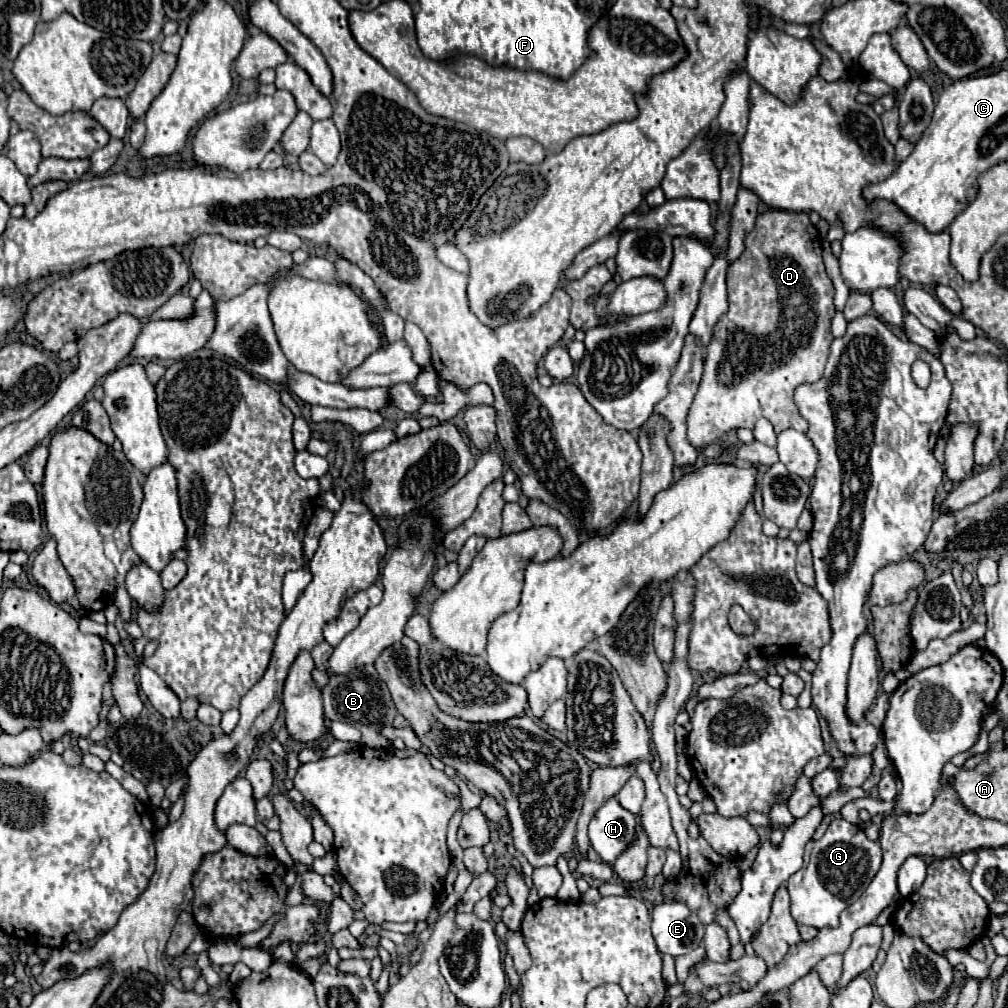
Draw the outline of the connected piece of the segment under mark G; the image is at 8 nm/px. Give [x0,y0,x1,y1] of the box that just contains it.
[787,818,881,928]

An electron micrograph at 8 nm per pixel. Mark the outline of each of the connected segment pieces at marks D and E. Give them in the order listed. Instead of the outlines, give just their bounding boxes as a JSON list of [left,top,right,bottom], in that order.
[[687,208,835,450],[653,900,705,956]]

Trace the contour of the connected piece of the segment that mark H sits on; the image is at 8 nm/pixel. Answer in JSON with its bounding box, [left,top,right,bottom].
[589,798,637,864]

